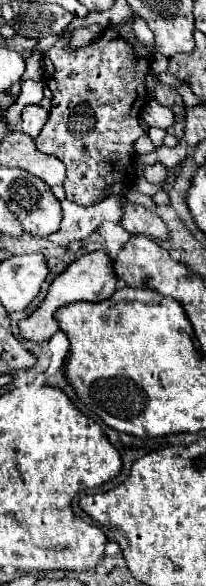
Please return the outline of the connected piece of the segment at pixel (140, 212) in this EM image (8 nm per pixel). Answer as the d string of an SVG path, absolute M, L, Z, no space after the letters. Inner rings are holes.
M125 202L121 226L129 234L143 234L143 236L149 236L155 240L167 240L169 238L169 230L167 230L165 222L155 212L147 210L143 206L137 206L137 204Z

